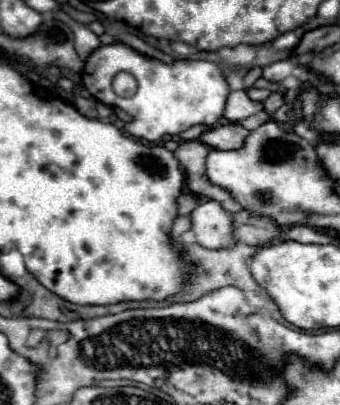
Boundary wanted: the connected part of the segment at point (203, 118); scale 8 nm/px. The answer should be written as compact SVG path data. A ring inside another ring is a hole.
M117 42L117 44L105 44L99 46L89 54L85 60L83 72L81 72L81 82L89 90L93 98L107 106L117 106L125 110L131 120L125 122L125 130L141 140L147 142L157 142L161 136L173 136L179 134L195 124L203 126L215 126L217 118L223 116L225 100L229 94L227 80L215 62L207 60L177 60L173 64L165 64L157 58L145 56L137 52L135 48ZM117 72L129 72L137 80L137 92L135 100L125 100L119 98L113 88L111 80Z

